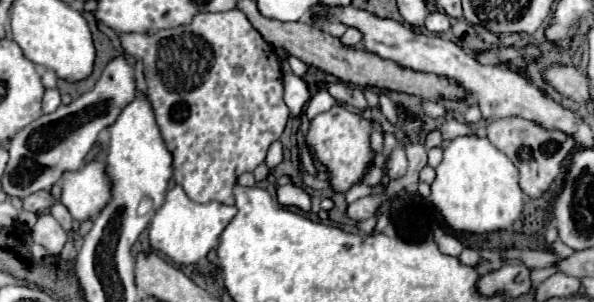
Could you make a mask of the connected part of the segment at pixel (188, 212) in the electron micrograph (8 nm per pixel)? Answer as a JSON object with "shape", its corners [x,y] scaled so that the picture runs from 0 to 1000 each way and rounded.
{"shape":[[[290,623],[283,629],[273,689],[263,702],[249,755],[253,815],[286,848],[296,874],[313,874],[313,881],[330,874],[333,861],[347,854],[354,828],[367,815],[367,775],[374,775],[374,762],[384,748],[394,709],[397,709],[397,682],[380,682],[370,669],[330,675],[313,649],[306,623]]]}

